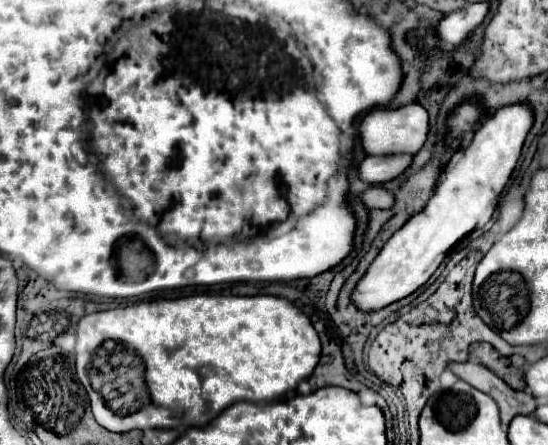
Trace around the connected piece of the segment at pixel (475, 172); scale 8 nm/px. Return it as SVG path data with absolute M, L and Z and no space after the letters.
M514 105L502 107L496 115L488 117L486 123L474 133L474 139L462 153L456 153L448 163L442 181L438 183L434 195L426 207L412 215L382 247L378 257L372 261L366 275L360 279L352 293L352 301L362 311L376 311L394 301L400 301L422 287L438 265L444 261L446 253L470 231L482 229L504 191L512 169L518 163L522 143L530 131L530 107Z

